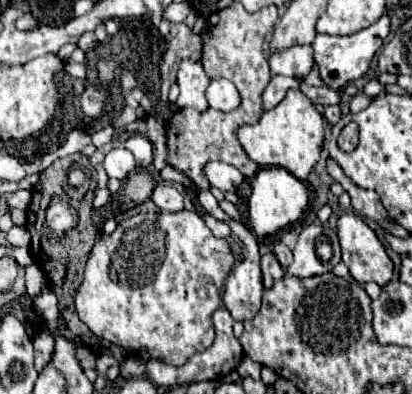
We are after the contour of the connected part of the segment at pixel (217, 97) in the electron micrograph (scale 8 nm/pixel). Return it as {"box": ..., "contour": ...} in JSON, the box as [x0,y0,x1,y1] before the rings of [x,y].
{"box":[206,78,240,112],"contour":[[[216,78],[216,80],[210,80],[210,86],[206,90],[206,100],[210,108],[230,112],[240,104],[240,94],[230,80]]]}

